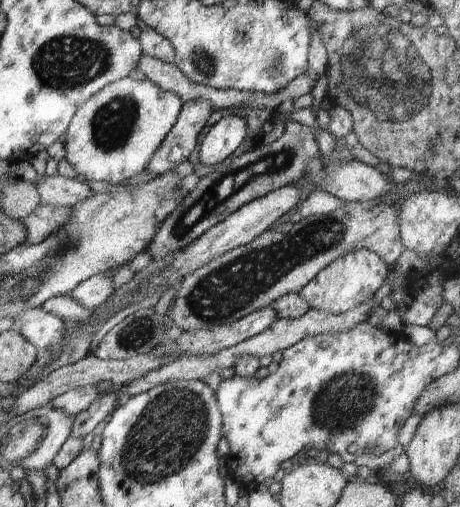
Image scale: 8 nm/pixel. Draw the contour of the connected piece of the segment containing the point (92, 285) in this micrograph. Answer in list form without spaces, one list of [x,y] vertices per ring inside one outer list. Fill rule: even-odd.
[[[98,274],[80,282],[68,294],[82,307],[92,310],[99,305],[104,305],[114,292],[115,287],[112,284],[112,278],[104,277],[104,274]]]

